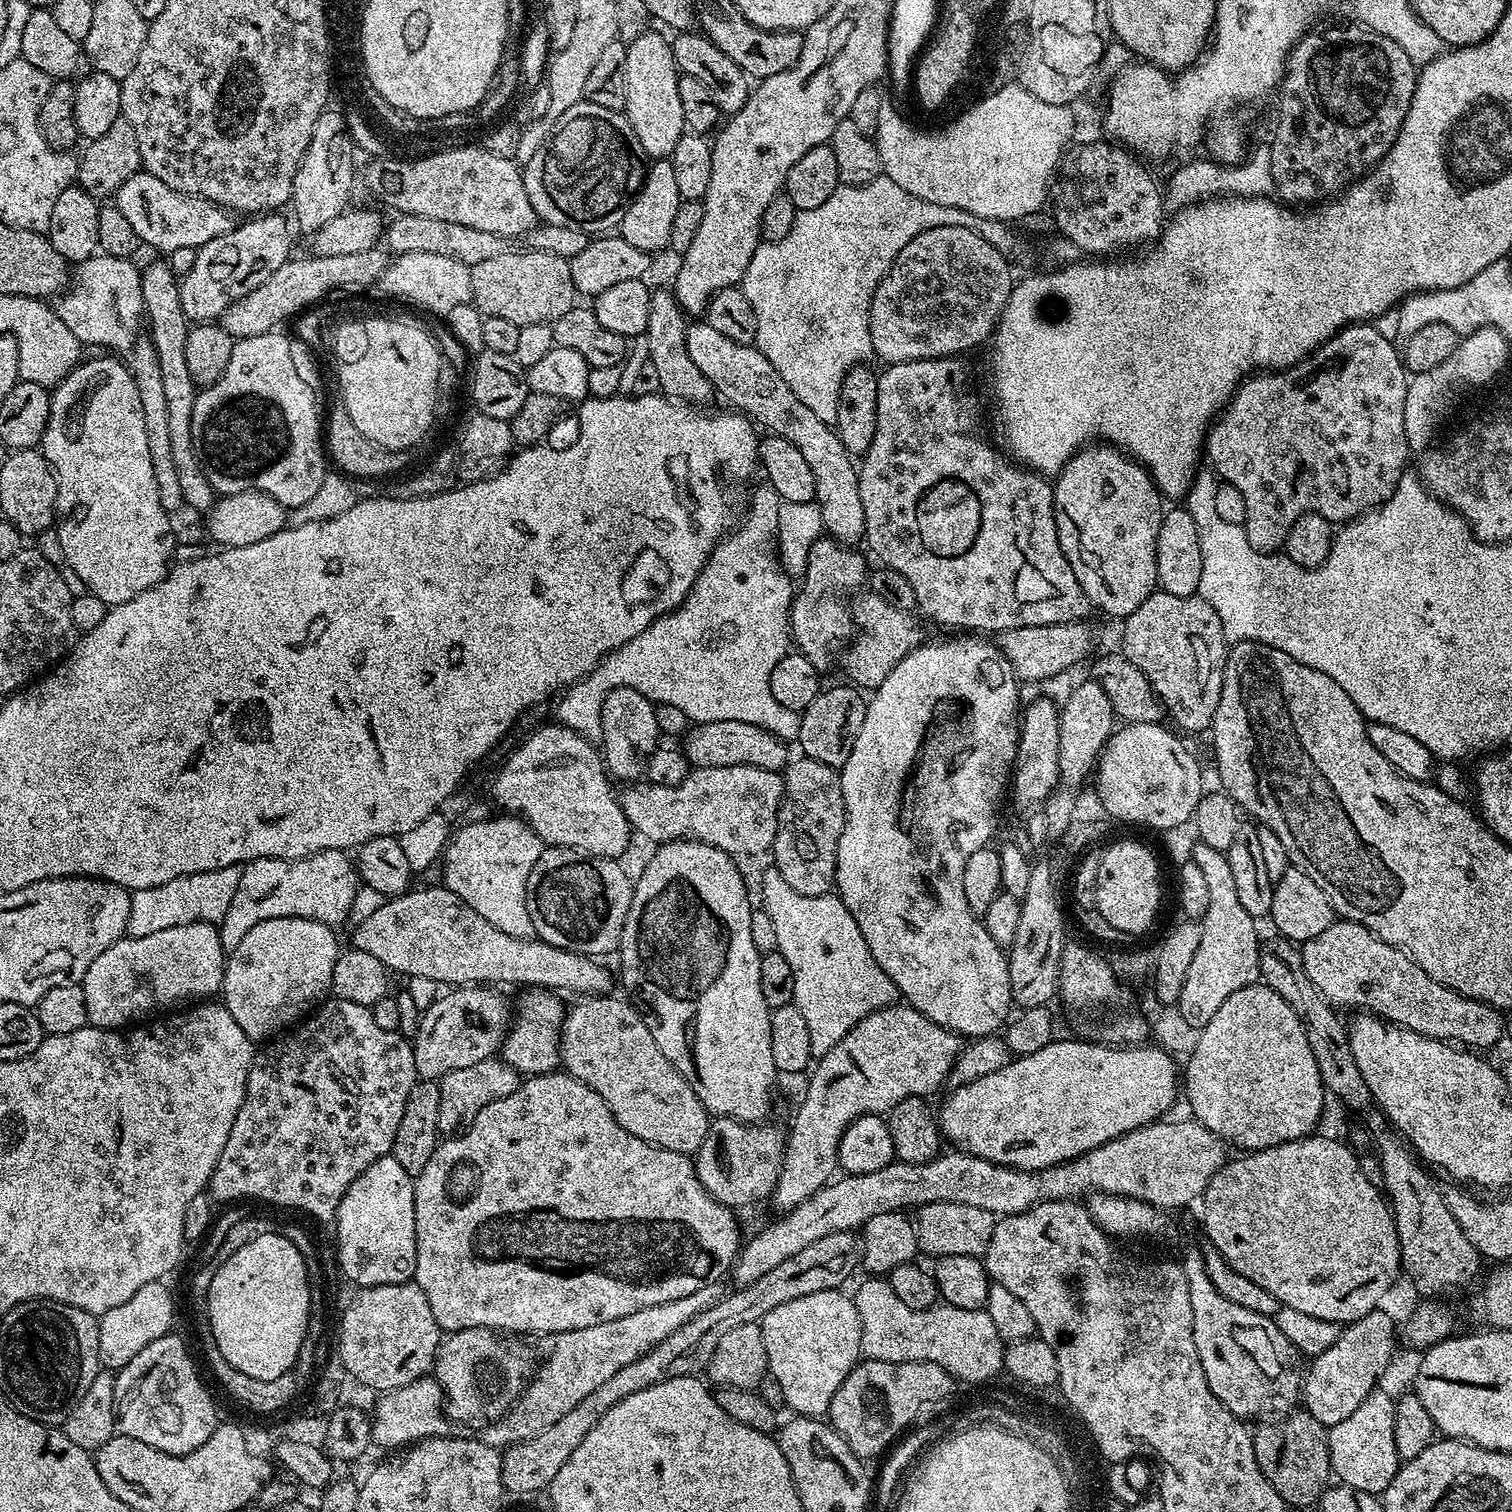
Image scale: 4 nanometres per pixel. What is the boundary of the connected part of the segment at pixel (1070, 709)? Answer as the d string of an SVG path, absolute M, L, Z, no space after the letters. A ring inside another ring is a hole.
M1087 678L1075 685L1069 698L1059 705L1060 714L1060 733L1058 734L1058 754L1056 755L1056 767L1058 774L1068 780L1068 784L1076 784L1079 780L1082 784L1093 771L1094 765L1104 750L1105 744L1112 736L1114 731L1114 717L1112 707L1110 706L1110 698L1106 698L1106 690L1102 690L1099 680L1095 678Z

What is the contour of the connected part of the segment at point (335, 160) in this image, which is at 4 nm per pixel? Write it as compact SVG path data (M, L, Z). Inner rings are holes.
M325 110L314 126L310 146L302 149L298 174L294 174L294 190L290 208L296 211L296 220L305 234L317 232L330 218L338 218L349 207L352 196L352 150L354 143L348 131L345 113Z

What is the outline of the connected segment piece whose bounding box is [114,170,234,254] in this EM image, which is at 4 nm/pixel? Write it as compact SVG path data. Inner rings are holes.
M146 171L135 172L117 190L114 203L123 216L134 226L134 234L138 234L141 245L157 248L160 254L172 250L192 247L199 249L214 238L222 238L234 226L234 216L221 204L210 202L201 196L186 194L166 186L162 178L154 178L154 174Z

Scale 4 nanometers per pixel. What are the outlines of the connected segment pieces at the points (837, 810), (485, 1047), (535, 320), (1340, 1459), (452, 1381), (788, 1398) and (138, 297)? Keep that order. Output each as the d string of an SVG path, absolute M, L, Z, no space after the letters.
M801 755L783 769L784 797L778 810L778 830L770 849L774 866L798 894L827 896L836 882L838 838L842 838L848 815L842 798L840 773L826 762Z
M456 986L423 1009L411 1037L416 1075L421 1080L439 1081L450 1070L491 1060L501 1051L510 1027L510 1004L503 991L492 986Z
M502 250L486 262L471 265L472 269L472 303L481 314L494 318L506 318L515 324L553 324L566 310L570 310L578 300L574 278L570 276L570 266L565 257L549 252L508 252Z
M1373 1390L1362 1402L1362 1406L1358 1406L1358 1410L1350 1414L1350 1418L1345 1418L1328 1429L1332 1476L1354 1490L1373 1494L1382 1494L1388 1489L1396 1469L1402 1463L1394 1442L1396 1400L1380 1391Z
M467 1328L443 1337L434 1365L434 1375L444 1391L449 1420L453 1422L461 1420L464 1424L487 1425L508 1415L508 1409L516 1403L518 1393L525 1387L526 1381L534 1372L532 1352L520 1340L523 1339L512 1334L501 1334L490 1328Z
M831 1288L818 1290L818 1294L806 1294L802 1298L794 1298L794 1302L782 1302L775 1310L770 1310L766 1318L760 1321L762 1342L766 1346L768 1371L778 1378L778 1386L782 1390L785 1405L797 1416L824 1418L828 1415L828 1407L838 1392L838 1386L846 1380L846 1374L862 1359L862 1326L860 1315L856 1309L856 1301L851 1295L843 1296L843 1291Z
M97 254L75 265L74 275L66 291L55 301L54 307L58 318L70 326L74 338L78 338L81 345L93 344L96 348L104 348L100 350L127 353L135 344L138 335L136 323L139 320L141 323L144 303L141 269L135 268L132 263L129 258Z

